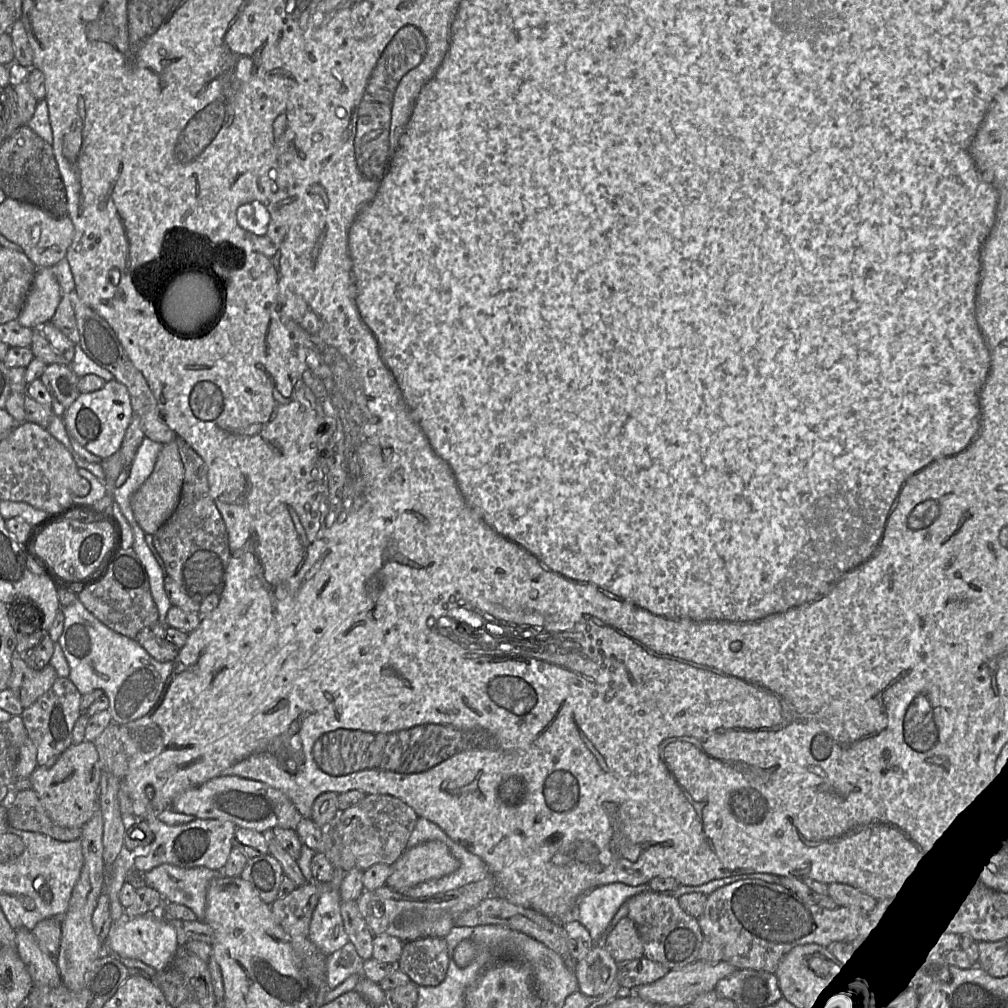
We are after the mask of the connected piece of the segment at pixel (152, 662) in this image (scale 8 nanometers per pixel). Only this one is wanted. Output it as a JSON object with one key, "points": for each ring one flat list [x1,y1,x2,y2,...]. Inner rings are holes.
{"points":[[78,599,61,611,64,627,57,643,70,668,68,678,81,695,103,690,109,698,108,711,112,720,119,725,148,714,159,702,165,682,173,673,174,662,156,660,136,639,119,634,100,622]]}

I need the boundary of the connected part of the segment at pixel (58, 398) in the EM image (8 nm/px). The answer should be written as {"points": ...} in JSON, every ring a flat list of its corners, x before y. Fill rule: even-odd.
{"points":[[48,364,40,377,51,393,55,415,63,417,65,411,78,398,79,376,66,364]]}

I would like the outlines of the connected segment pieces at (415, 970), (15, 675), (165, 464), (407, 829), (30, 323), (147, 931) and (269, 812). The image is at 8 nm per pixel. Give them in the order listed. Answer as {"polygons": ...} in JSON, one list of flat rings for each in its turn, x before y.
{"polygons":[[[423,937,404,942,397,968,418,986,436,986,446,977,449,965,445,937]],[[16,651,12,655,11,665,8,689,14,692,24,709,47,692,58,678,50,664,42,669,31,668]],[[175,440,163,445,152,474,130,499,134,516,146,534,154,535,178,506,184,478,184,466]],[[366,794,355,805,339,811,331,826,341,839,341,867,349,872,352,868,366,870,376,863,392,865,406,850,409,837,416,826,419,816,401,799,388,794]],[[52,268,37,269,17,321,26,328,40,329,51,321,62,296,61,287]],[[154,913,113,921,104,944,108,944,119,956,140,960,157,972,170,965,179,947,175,928,160,914]],[[235,775,218,776,183,791,175,797,170,809,203,819,227,820,237,828,262,833,275,827,296,830,303,818,295,804,281,791,264,782]]]}

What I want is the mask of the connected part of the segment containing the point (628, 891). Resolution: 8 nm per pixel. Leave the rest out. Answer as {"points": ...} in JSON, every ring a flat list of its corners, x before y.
{"points":[[620,882,595,887,581,896,574,918,581,923,594,942,603,947,603,938,611,929,611,921,630,897,648,891,648,884,629,886]]}

